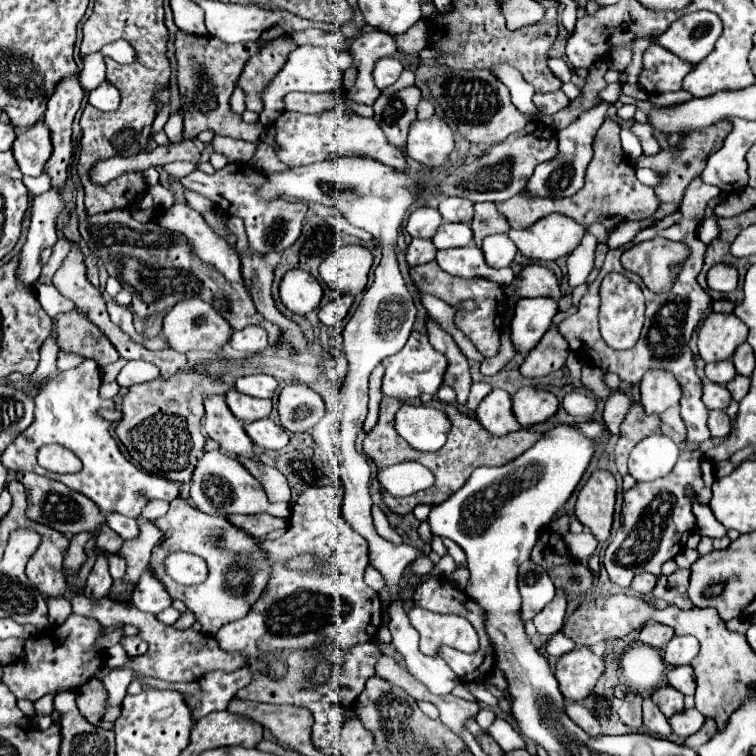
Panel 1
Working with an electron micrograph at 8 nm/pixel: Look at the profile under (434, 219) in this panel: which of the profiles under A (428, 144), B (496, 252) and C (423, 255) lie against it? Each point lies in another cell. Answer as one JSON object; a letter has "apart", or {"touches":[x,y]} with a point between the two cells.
{"A":"apart","B":"apart","C":{"touches":[422,238]}}

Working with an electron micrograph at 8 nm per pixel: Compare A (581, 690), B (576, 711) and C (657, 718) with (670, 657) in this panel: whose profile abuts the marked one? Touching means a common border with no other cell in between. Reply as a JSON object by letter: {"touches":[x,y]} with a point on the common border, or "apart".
{"A":"apart","B":"apart","C":"apart"}

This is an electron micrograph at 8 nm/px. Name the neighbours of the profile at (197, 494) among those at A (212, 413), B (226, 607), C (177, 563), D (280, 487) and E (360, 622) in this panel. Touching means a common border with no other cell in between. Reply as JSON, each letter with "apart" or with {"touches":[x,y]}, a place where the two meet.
{"A":{"touches":[229,453]},"B":{"touches":[209,513]},"C":"apart","D":{"touches":[260,483]},"E":{"touches":[291,512]}}

